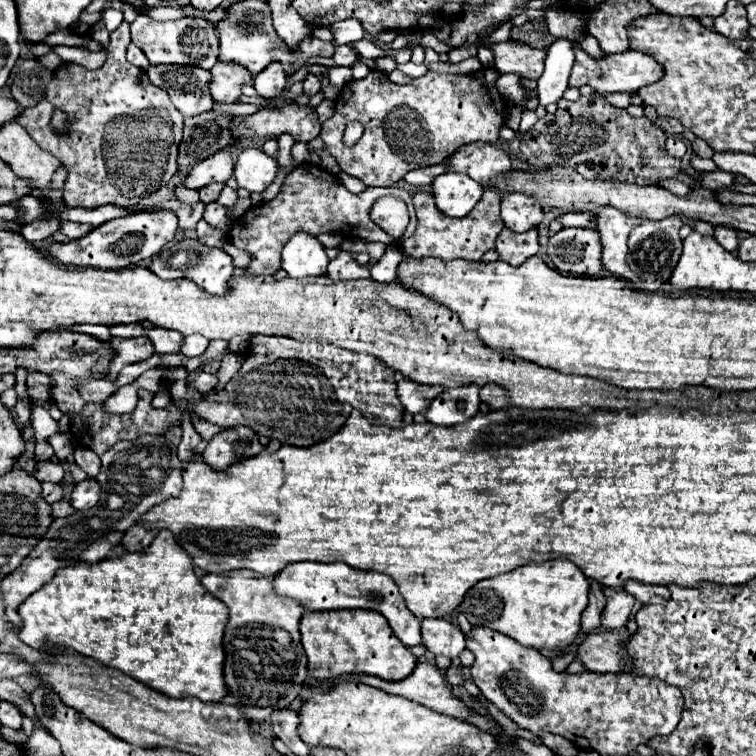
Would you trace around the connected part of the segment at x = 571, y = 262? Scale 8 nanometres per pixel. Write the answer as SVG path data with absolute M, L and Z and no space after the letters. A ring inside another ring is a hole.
M562 228L548 240L548 256L554 268L558 272L570 272L572 276L590 276L590 278L596 276L602 270L600 254L602 254L602 244L600 244L600 234L596 230Z

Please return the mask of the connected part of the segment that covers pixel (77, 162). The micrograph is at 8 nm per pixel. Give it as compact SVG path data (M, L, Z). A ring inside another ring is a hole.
M122 22L110 34L108 60L98 70L86 70L80 64L62 64L60 70L54 72L52 82L44 98L34 106L26 108L18 122L28 130L28 134L38 142L40 148L52 152L66 168L68 178L64 186L64 202L70 208L98 208L106 204L122 206L128 210L136 210L138 202L160 186L166 186L170 178L178 172L178 144L182 140L184 116L174 108L168 94L162 88L150 84L146 74L140 68L134 68L126 60L126 46L130 44L130 24ZM62 110L68 116L68 134L58 136L52 130L52 112Z

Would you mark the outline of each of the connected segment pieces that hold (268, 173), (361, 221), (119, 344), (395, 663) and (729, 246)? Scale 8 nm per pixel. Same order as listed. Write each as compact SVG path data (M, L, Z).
M258 148L242 150L234 166L238 186L246 188L248 192L264 192L274 182L276 174L278 174L276 160Z
M304 164L296 166L292 174L288 176L284 188L280 194L262 206L252 206L244 216L232 222L230 230L230 242L246 250L250 254L250 264L246 266L248 278L256 278L260 274L274 274L280 268L280 252L286 246L286 242L292 238L296 232L308 232L312 236L322 234L322 232L336 232L344 238L366 238L366 240L378 240L384 244L392 244L394 240L384 234L380 227L370 220L369 212L374 202L380 196L392 195L402 198L408 204L412 222L408 224L408 230L414 228L414 208L412 208L412 198L406 190L395 187L367 187L362 194L352 194L348 192L342 182L332 176L330 172L322 170L320 166L314 164Z
M112 338L110 346L114 348L116 356L110 362L110 372L108 372L106 380L114 380L124 366L146 360L154 354L154 346L148 338L124 338L124 340Z
M328 610L328 612L306 612L300 622L300 634L302 634L302 646L308 656L308 674L318 680L334 680L340 676L350 674L368 674L376 676L388 682L404 680L412 674L416 668L416 656L410 648L406 648L392 632L392 628L386 624L386 618L374 610Z
M718 226L716 232L714 232L714 238L730 252L736 252L738 250L738 234L730 228L724 228L724 226Z

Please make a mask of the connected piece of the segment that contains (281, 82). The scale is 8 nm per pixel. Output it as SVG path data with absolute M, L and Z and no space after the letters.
M272 62L266 70L262 70L260 74L254 76L254 88L256 88L258 96L264 100L280 96L284 86L286 86L286 74L282 70L282 64L278 64L278 62Z

